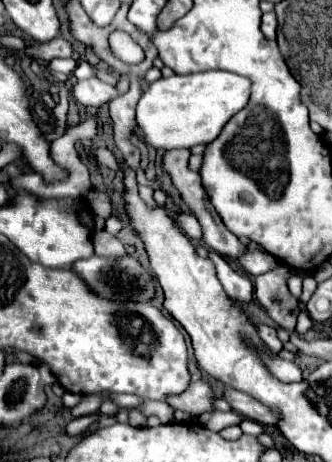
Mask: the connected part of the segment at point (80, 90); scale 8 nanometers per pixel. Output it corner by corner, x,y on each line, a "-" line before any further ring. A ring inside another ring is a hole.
91,77
87,81
79,81
75,85
75,101
79,101
81,105
99,107
101,103
107,103
117,95
119,93
115,91
113,85
107,85
103,81
99,81
97,77

